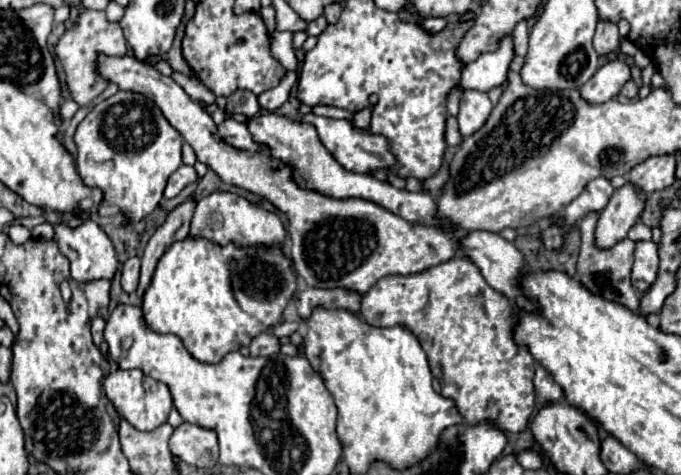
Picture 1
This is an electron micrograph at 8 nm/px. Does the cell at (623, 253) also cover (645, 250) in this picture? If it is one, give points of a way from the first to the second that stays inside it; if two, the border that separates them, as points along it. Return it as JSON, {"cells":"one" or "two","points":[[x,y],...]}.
{"cells":"two","points":[[637,242],[636,250],[634,253],[634,264],[631,274],[631,280],[632,285],[637,289],[637,292],[639,292],[639,294],[641,295]]}

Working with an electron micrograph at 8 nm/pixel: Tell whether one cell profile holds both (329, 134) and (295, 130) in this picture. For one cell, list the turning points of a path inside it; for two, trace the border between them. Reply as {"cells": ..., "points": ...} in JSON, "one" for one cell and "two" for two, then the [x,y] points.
{"cells":"two","points":[[301,119],[316,126],[320,141],[334,155],[336,161],[340,162],[340,165],[343,165],[348,171],[371,174]]}

